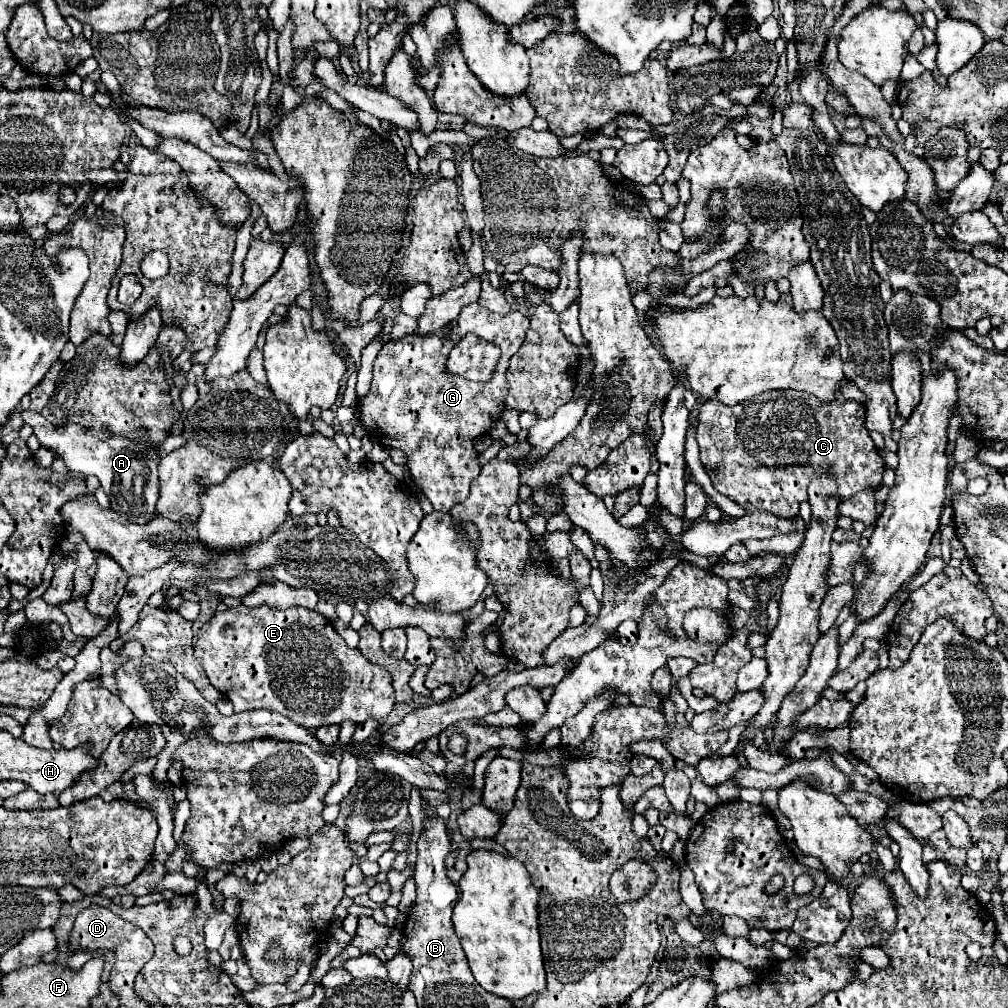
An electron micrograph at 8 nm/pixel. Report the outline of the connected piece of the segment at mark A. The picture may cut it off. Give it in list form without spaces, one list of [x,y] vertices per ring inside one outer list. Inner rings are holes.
[[[30,409],[22,411],[22,419],[34,429],[34,435],[38,437],[40,445],[56,451],[70,471],[90,473],[98,477],[102,489],[110,497],[112,509],[142,509],[140,511],[142,521],[152,521],[154,517],[158,517],[156,513],[160,487],[158,465],[162,457],[156,447],[150,447],[150,443],[146,441],[128,439],[124,435],[108,435],[100,439],[88,427],[80,427],[76,423],[52,425],[40,413],[34,413]]]

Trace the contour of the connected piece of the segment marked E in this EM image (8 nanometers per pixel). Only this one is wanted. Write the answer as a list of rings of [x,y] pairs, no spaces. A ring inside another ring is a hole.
[[[238,605],[224,613],[216,613],[200,627],[194,657],[204,667],[212,685],[232,701],[236,713],[268,709],[288,717],[308,731],[316,731],[322,725],[340,725],[346,719],[352,719],[356,725],[366,719],[384,723],[394,707],[390,673],[372,665],[358,649],[350,649],[324,615],[306,607],[290,607],[282,611],[268,605],[256,609]]]

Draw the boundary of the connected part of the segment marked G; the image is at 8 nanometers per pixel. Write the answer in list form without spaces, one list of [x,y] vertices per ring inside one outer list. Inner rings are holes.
[[[470,303],[462,307],[456,325],[448,325],[446,331],[424,337],[406,335],[402,339],[390,339],[376,355],[370,391],[356,405],[360,421],[376,443],[406,453],[414,483],[430,499],[436,511],[448,513],[452,505],[462,503],[468,497],[470,483],[482,469],[474,439],[488,433],[492,423],[498,421],[504,411],[504,395],[508,391],[504,373],[508,359],[520,349],[526,331],[528,317],[520,311],[498,315],[478,303]],[[466,333],[490,339],[490,343],[496,343],[502,351],[490,383],[468,381],[446,369],[452,345]]]

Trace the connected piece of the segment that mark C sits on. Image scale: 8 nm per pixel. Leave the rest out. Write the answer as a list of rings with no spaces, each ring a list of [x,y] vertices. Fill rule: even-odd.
[[[790,389],[766,391],[760,397],[734,407],[726,407],[716,399],[704,401],[698,413],[696,441],[700,445],[700,461],[712,477],[716,491],[730,497],[746,511],[770,511],[788,519],[790,515],[798,515],[798,505],[808,499],[808,483],[822,471],[836,475],[838,495],[842,495],[842,501],[850,499],[864,487],[876,489],[882,483],[884,461],[878,457],[878,449],[864,427],[866,409],[862,403],[852,403],[841,392],[839,394],[840,397],[830,403],[822,403],[814,395]]]

